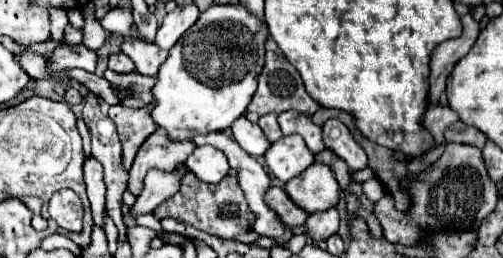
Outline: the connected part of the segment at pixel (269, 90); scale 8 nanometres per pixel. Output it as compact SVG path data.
M268 38L266 40L266 64L264 64L262 74L258 76L258 90L252 98L252 102L248 104L246 112L258 112L260 116L264 116L264 114L270 114L270 112L282 114L282 112L292 110L292 108L306 114L308 118L312 118L314 112L320 108L320 104L306 94L298 70L288 62L288 58L284 58L284 54L276 46L276 42L272 38Z

